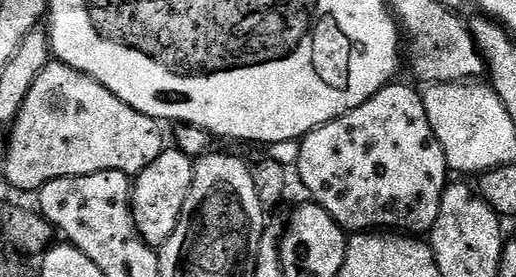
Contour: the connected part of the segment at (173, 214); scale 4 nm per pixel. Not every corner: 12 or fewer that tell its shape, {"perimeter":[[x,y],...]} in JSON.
{"perimeter":[[177,149],[133,176],[140,237],[160,249],[192,189],[195,160]]}

